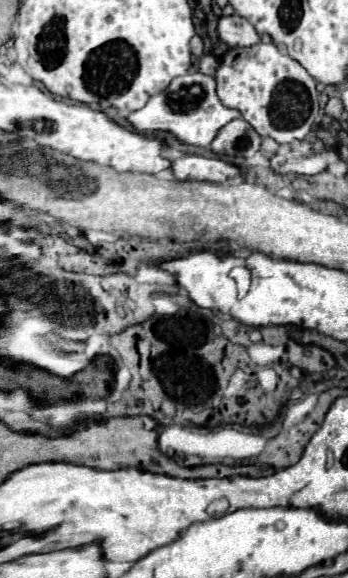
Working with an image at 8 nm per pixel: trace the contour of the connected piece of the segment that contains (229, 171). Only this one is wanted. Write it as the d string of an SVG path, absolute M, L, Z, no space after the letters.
M203 155L175 159L171 169L173 169L175 179L181 179L181 181L227 183L243 175L243 169L239 165L217 159L217 157L203 157Z

